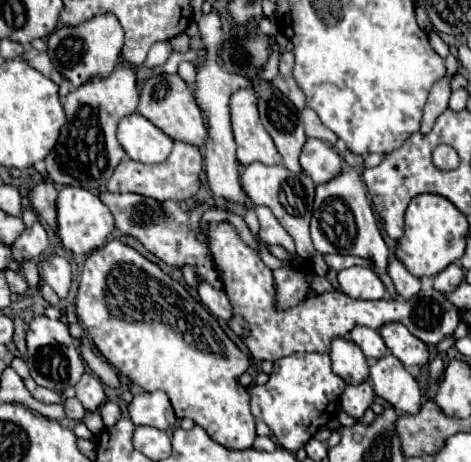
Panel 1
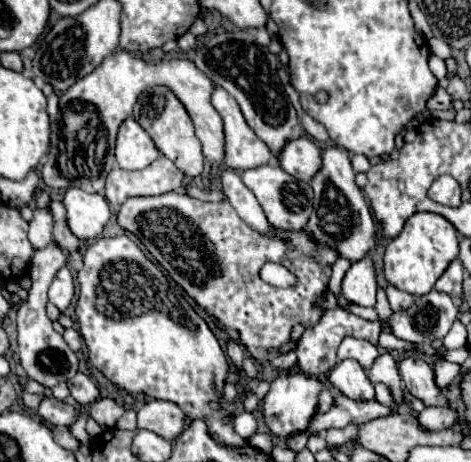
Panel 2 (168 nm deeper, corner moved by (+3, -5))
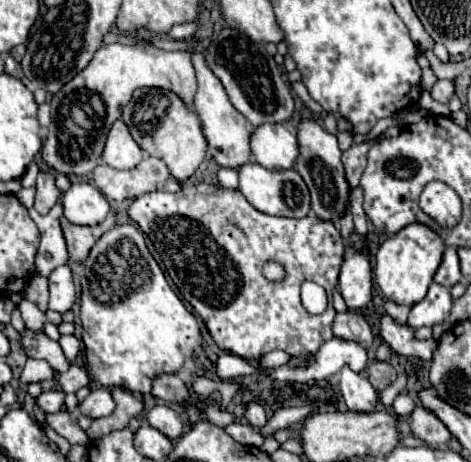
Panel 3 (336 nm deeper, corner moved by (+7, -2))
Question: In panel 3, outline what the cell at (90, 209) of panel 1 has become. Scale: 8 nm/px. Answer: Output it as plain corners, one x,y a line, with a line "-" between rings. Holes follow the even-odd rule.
75,181
67,193
63,193
65,217
75,225
97,225
109,213
109,201
105,195
87,181

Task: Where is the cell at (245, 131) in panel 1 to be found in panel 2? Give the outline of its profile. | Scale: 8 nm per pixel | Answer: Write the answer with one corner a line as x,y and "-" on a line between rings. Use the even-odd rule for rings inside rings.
217,86
211,104
221,114
225,124
225,166
233,170
247,170
269,164
271,152
267,144
247,126
235,98

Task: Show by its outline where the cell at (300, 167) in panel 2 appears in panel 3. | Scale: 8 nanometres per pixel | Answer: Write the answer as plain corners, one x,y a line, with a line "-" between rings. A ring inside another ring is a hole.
263,123
251,131
255,163
271,171
291,169
297,159
297,137
285,123

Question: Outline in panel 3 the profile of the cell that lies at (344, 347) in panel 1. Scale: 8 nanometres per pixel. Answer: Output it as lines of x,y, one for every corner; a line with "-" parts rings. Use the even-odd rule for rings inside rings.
343,369
339,373
339,391
349,411
371,413
379,403
379,393
369,383
369,379
359,373
353,373
351,369

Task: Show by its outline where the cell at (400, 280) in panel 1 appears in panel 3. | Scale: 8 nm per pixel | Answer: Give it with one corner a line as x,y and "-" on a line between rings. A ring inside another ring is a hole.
385,301
385,313
389,317
393,317
395,323
399,325
407,325
407,315
409,315
409,307
407,305
393,305
393,301

